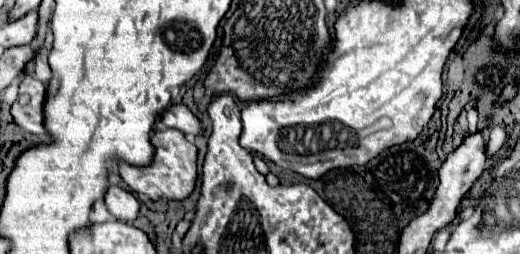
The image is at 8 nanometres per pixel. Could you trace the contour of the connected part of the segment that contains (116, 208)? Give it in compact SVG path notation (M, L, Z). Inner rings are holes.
M108 186L106 194L104 194L104 200L106 200L106 206L110 210L110 214L116 218L116 220L134 220L140 212L140 204L136 200L136 196L120 186Z

